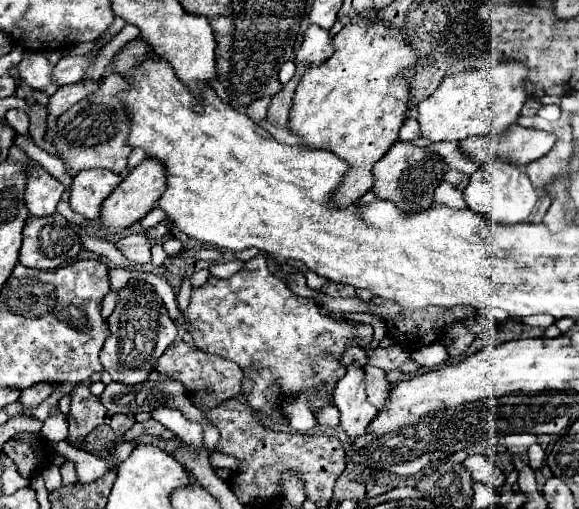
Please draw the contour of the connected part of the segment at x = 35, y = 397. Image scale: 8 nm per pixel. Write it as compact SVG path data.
M40 382L40 384L36 384L36 386L30 386L28 390L22 390L22 396L20 396L18 402L20 402L26 410L30 410L30 408L38 406L40 402L44 402L44 400L56 390L56 386L58 386L58 384L48 384L48 382Z

